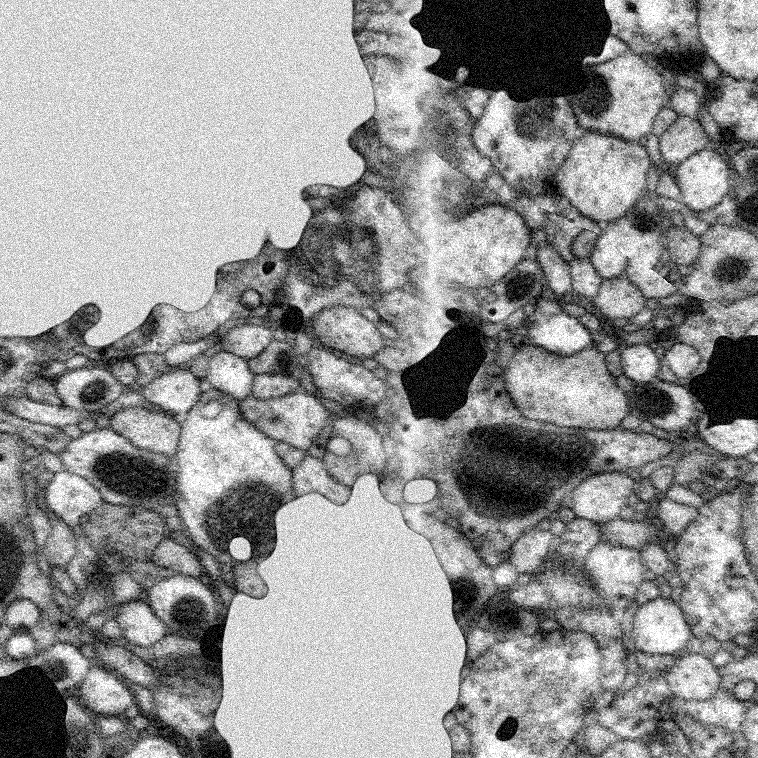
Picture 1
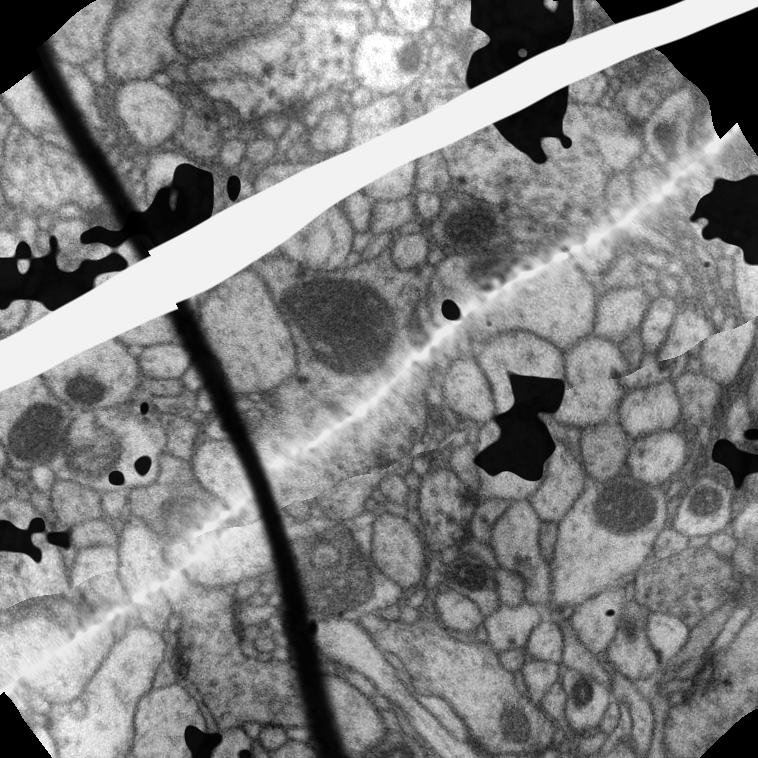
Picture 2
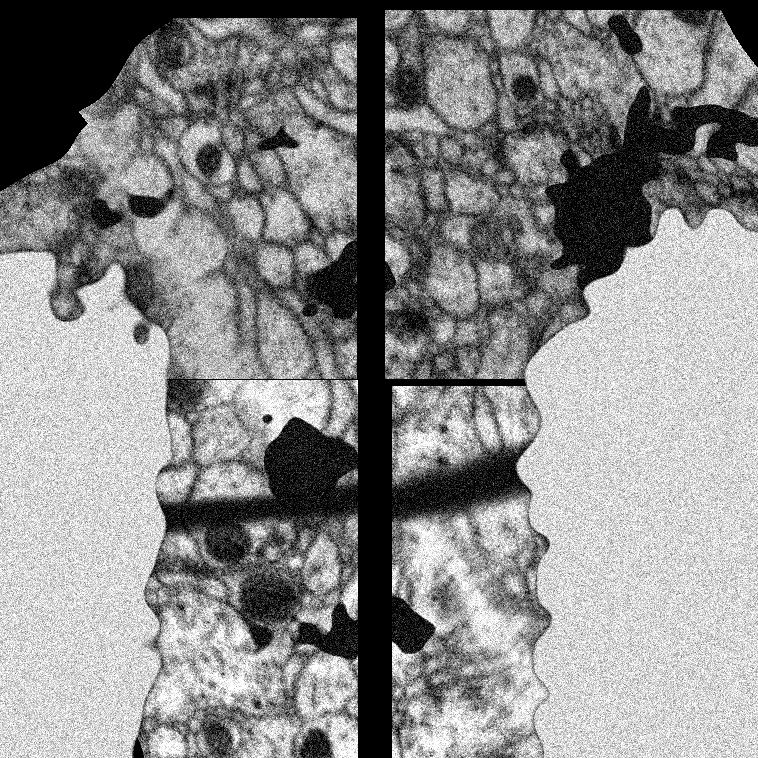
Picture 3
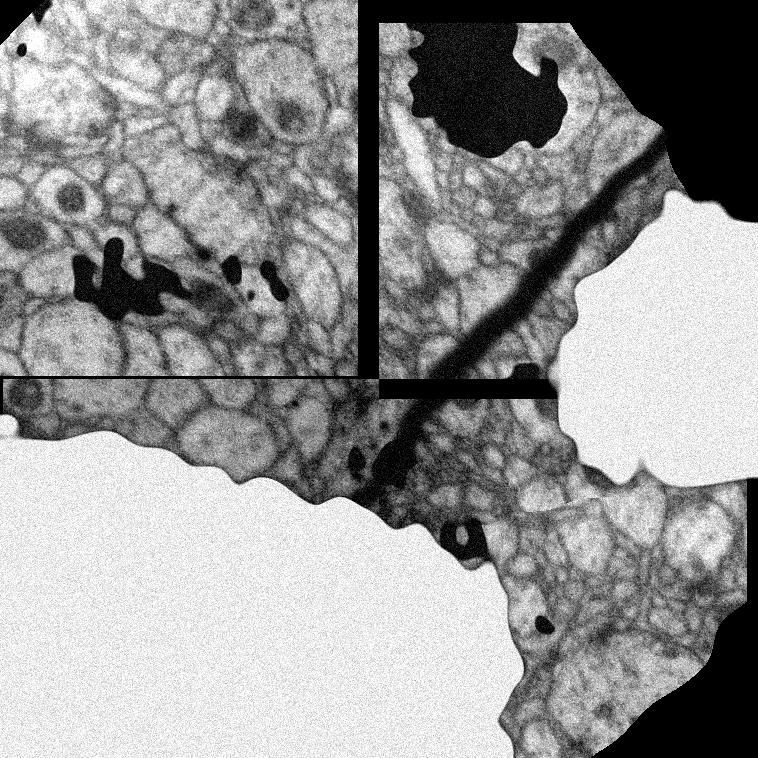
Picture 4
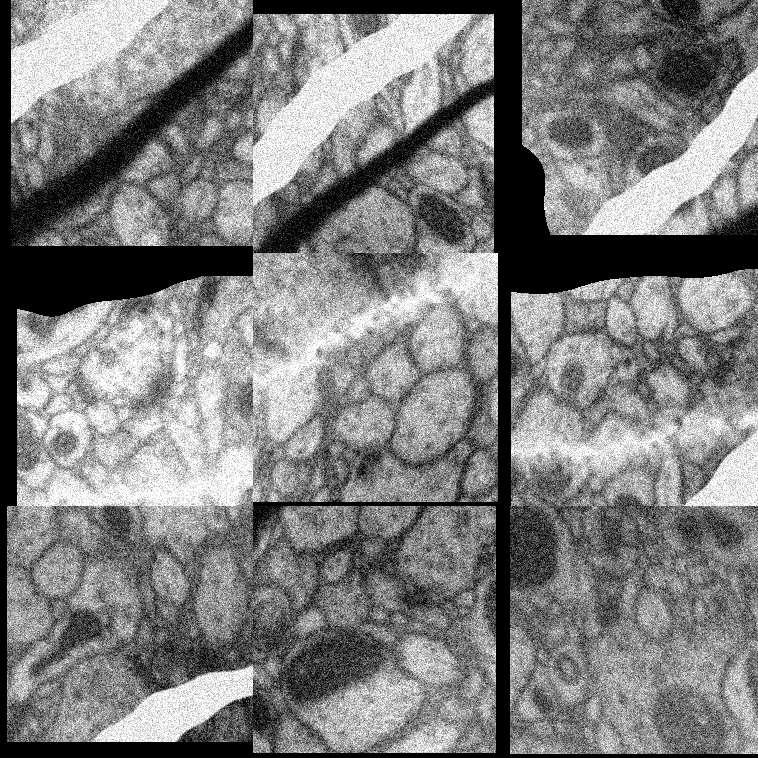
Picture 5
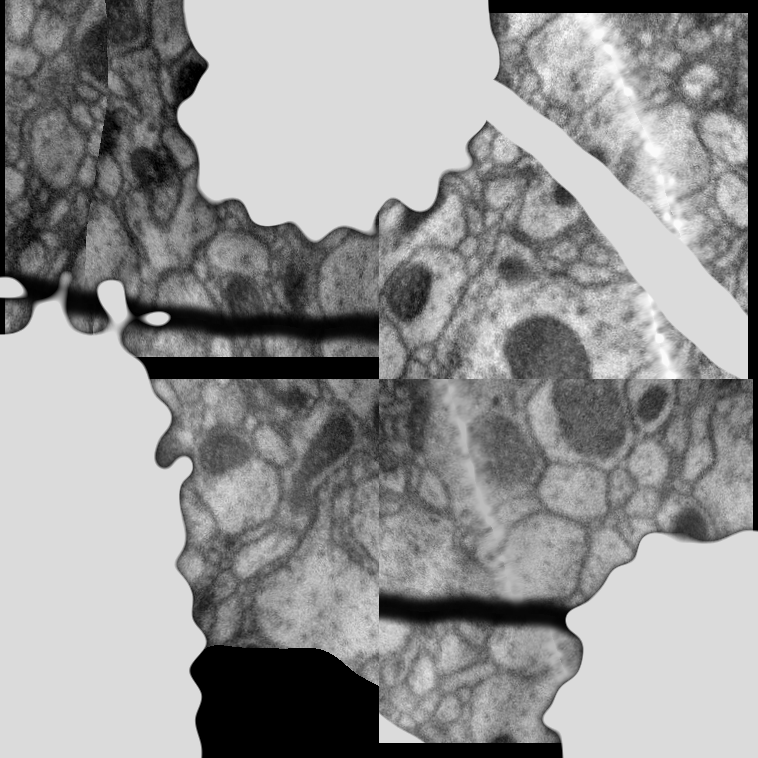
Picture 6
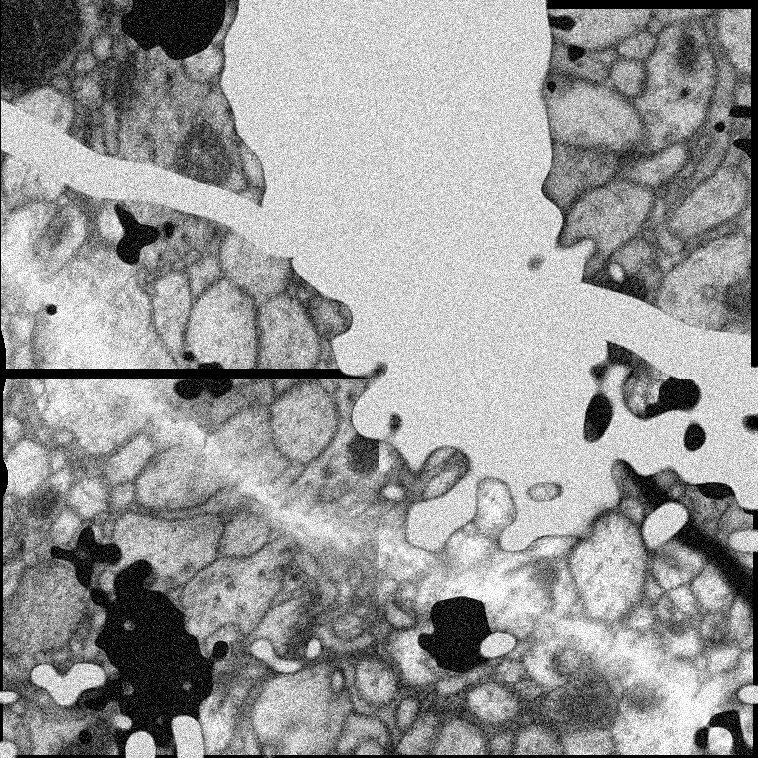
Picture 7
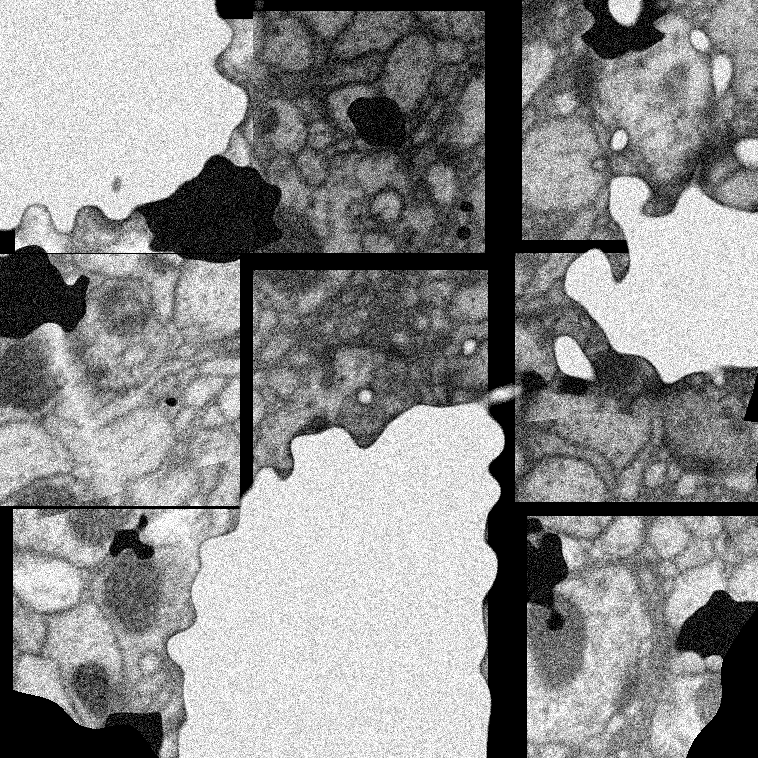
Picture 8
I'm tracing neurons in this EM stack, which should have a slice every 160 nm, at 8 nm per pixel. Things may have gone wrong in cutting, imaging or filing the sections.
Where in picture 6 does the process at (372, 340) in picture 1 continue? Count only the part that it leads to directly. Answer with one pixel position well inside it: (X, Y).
(58, 143)

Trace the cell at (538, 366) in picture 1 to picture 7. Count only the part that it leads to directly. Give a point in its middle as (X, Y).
(299, 710)

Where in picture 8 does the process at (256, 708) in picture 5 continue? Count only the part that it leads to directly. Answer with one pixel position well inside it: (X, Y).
(385, 15)

